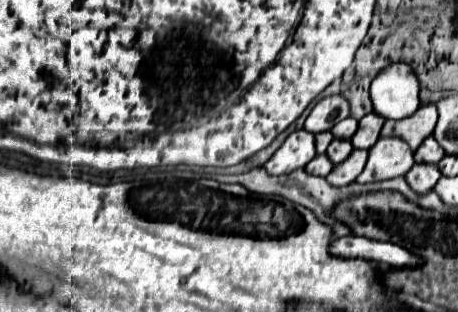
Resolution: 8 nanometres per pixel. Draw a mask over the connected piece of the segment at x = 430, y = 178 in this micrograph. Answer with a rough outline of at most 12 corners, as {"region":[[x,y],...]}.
{"region":[[415,164],[405,174],[417,194],[435,188],[441,172],[435,164]]}

